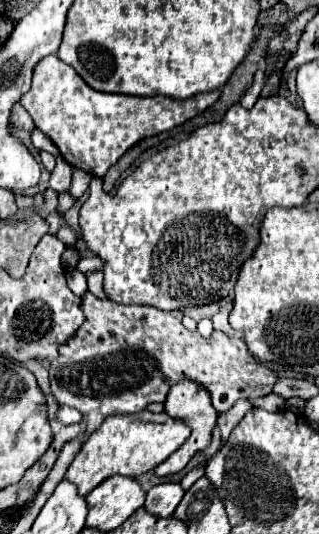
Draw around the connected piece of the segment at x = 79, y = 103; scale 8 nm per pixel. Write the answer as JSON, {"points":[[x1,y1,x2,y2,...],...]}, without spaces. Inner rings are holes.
{"points":[[50,54,34,66,32,86,26,94,22,94,20,104,30,112,36,128,58,146,60,154,70,166,102,178,108,168,114,166,134,144,192,120,210,108,218,98,220,90,194,94,188,100,174,100,160,94,140,98,96,92,94,88,86,86,82,78,78,78,74,68,64,64,56,54]]}

